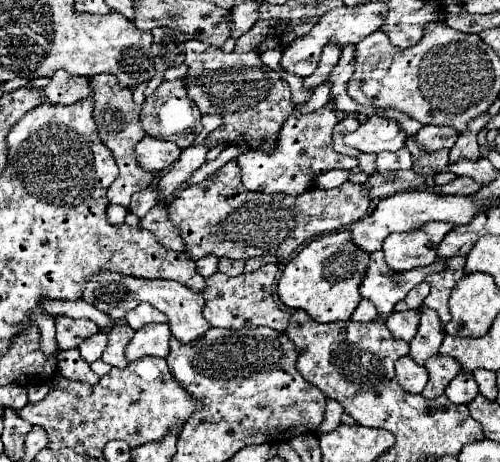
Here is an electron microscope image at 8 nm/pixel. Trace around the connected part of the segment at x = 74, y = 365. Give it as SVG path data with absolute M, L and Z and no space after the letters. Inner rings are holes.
M62 350L58 354L58 372L64 378L70 380L78 380L78 382L88 382L88 384L96 384L100 378L90 370L90 364L86 360L82 360L78 350Z

